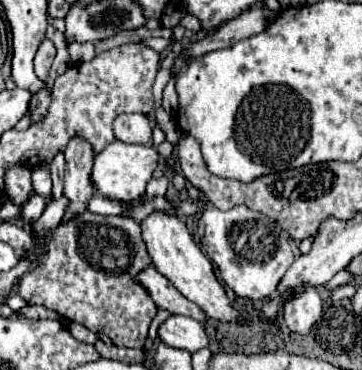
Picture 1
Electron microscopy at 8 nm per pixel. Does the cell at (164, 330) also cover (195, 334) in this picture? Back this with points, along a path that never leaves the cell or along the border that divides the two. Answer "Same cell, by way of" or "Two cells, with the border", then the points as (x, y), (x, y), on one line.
Same cell, by way of (164, 332), (169, 336)

